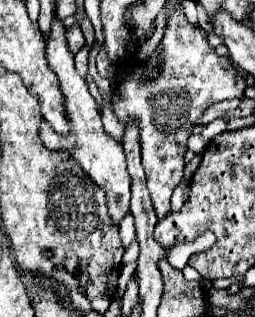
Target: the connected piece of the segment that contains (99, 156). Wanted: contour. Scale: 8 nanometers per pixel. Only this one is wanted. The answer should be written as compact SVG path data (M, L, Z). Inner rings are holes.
M54 18L50 34L44 36L44 42L46 42L46 62L50 64L52 72L58 76L60 90L62 90L62 96L64 96L66 118L70 122L70 134L68 136L56 134L54 128L50 128L50 124L46 120L42 120L42 124L38 128L38 136L44 142L46 148L50 148L50 150L68 150L78 160L82 170L106 192L112 220L120 222L126 216L128 208L130 208L128 206L130 204L130 176L126 172L124 150L122 150L122 144L116 142L104 130L98 106L96 106L92 94L88 92L88 84L74 68L74 54L66 48L66 36L64 34L66 34L66 28L64 28L62 20Z

